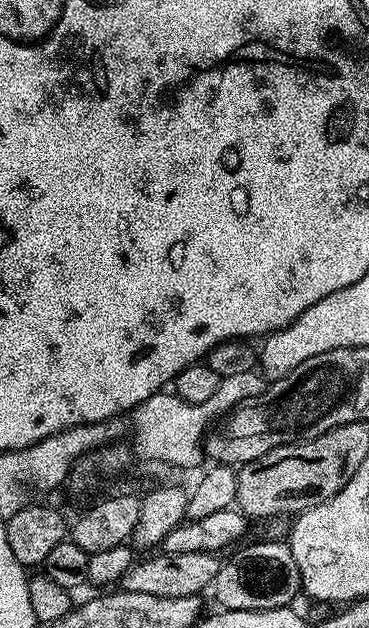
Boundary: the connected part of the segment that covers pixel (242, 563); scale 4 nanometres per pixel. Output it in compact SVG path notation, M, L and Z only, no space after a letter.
M284 541L263 542L252 543L249 547L241 546L236 549L241 551L233 550L227 556L229 559L225 558L221 562L214 592L223 610L272 610L296 603L296 594L299 596L302 588L291 546Z

